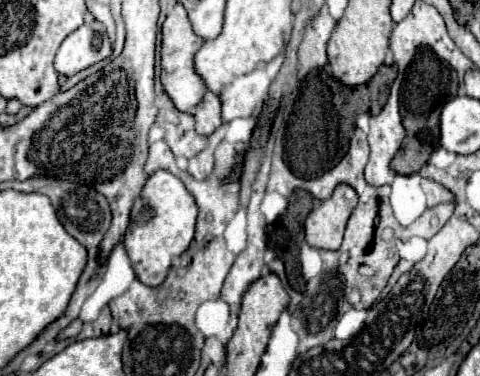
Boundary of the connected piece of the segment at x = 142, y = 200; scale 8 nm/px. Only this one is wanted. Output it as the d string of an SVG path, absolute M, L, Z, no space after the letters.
M158 170L146 180L140 196L134 200L130 224L124 234L126 252L142 284L160 286L164 282L172 260L186 252L194 238L196 212L196 200L186 190L182 180L168 170Z

